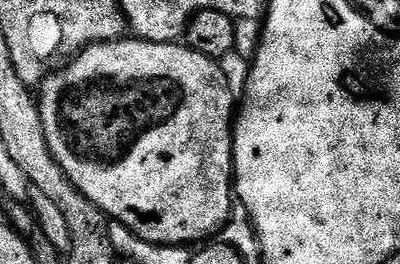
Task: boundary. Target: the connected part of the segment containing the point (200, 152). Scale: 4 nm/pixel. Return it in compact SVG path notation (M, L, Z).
M141 39L121 41L95 41L85 46L67 69L55 68L47 72L45 81L37 94L40 119L44 123L44 137L48 139L48 151L60 163L64 175L72 179L76 191L87 197L110 221L118 221L128 227L140 239L153 245L193 246L193 241L205 242L213 233L221 234L226 222L231 220L232 178L234 176L234 123L236 120L236 97L224 79L221 64L213 57L205 57L192 51L184 43L152 43Z

